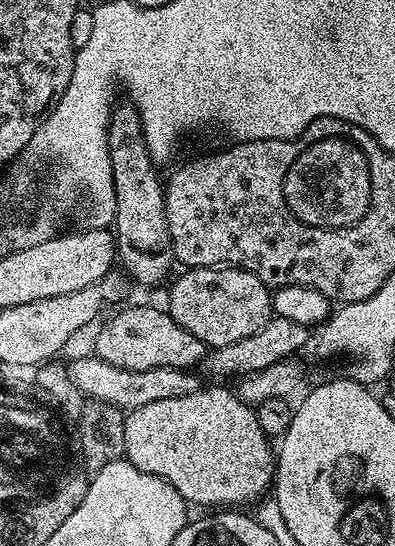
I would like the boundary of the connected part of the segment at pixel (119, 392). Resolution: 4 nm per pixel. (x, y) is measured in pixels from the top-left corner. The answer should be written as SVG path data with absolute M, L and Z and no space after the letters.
M95 355L80 357L76 362L71 362L68 373L85 398L104 395L106 403L125 411L146 407L146 403L158 403L158 399L178 399L178 395L194 395L194 391L202 387L202 381L195 377L197 374L187 369L158 367L150 371L122 371L122 367L110 367L110 363Z

